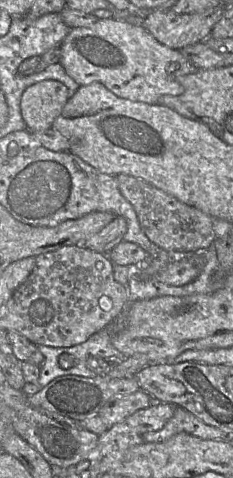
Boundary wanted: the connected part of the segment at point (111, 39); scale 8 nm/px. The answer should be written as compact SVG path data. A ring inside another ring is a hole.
M115 18L99 19L90 27L71 28L60 48L60 63L79 86L100 82L120 98L148 104L157 104L163 95L181 95L184 88L176 78L198 70L180 50L162 45L141 24ZM175 62L179 69L169 71L167 67Z

